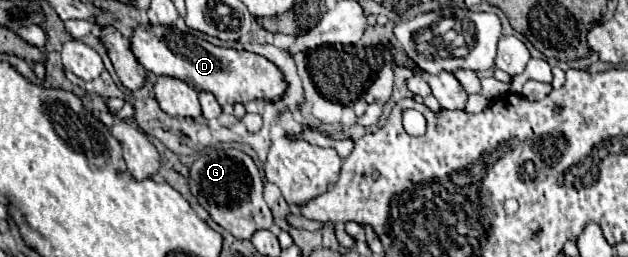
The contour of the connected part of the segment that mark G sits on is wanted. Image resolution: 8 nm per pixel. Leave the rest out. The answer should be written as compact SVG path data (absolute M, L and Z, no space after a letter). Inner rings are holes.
M210 148L190 168L190 192L210 218L234 238L250 240L256 230L272 228L272 212L262 198L262 174L254 160L236 148ZM232 190L232 202L230 202Z

